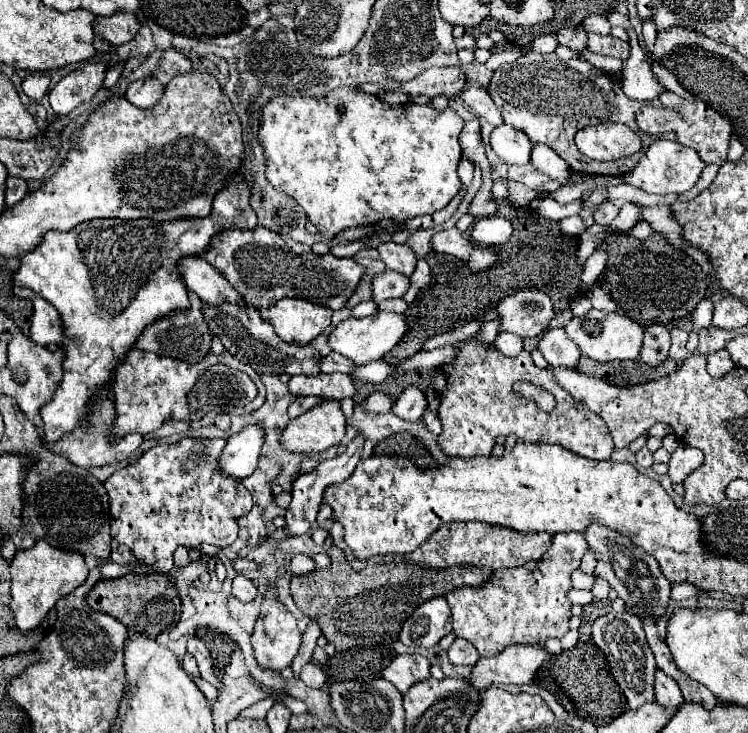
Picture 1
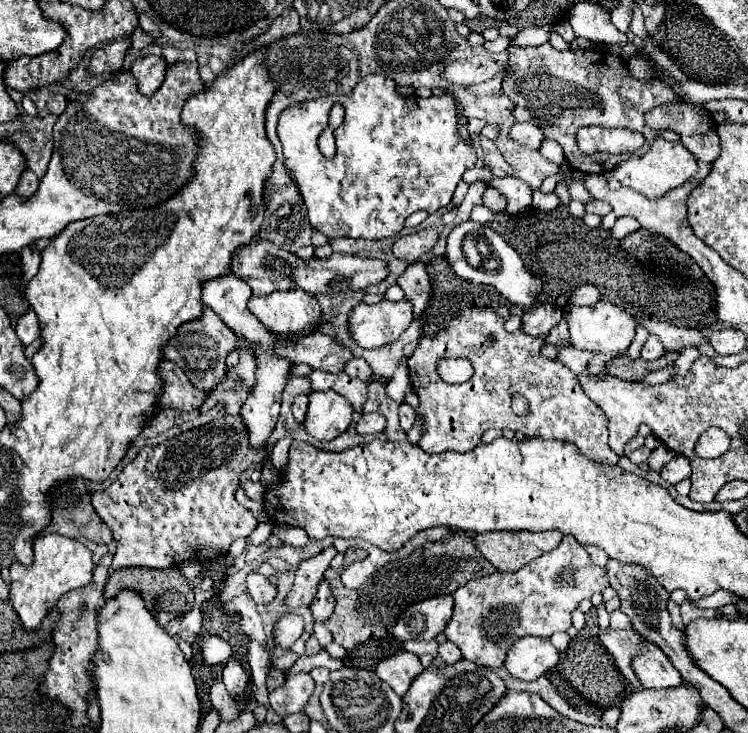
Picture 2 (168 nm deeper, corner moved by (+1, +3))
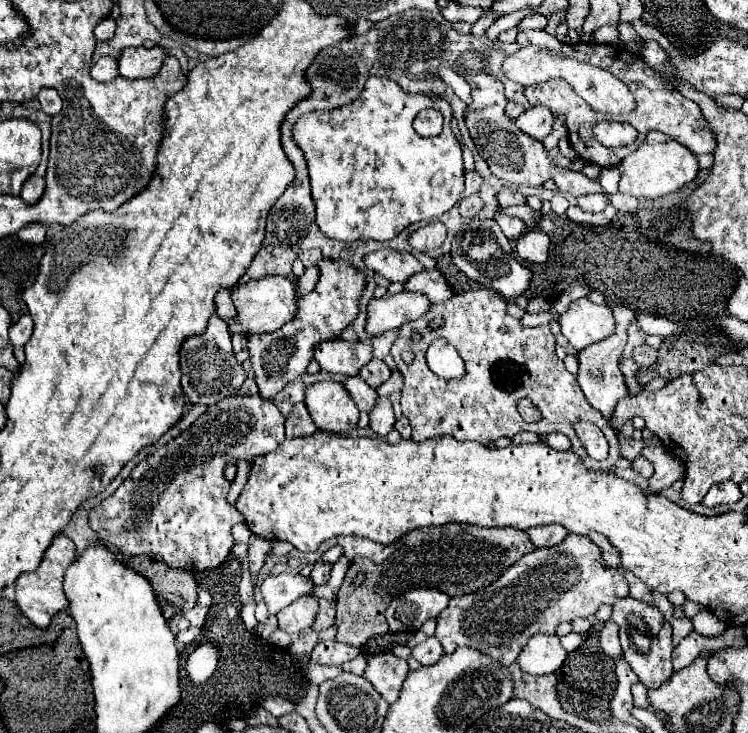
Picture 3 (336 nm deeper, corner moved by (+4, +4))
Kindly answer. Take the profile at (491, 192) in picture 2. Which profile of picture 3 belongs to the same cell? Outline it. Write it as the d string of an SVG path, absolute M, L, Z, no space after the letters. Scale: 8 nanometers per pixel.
M503 188L499 194L497 194L497 200L499 200L499 206L501 208L507 208L507 206L513 206L513 204L525 204L527 198L523 194L519 194L517 190L513 188Z

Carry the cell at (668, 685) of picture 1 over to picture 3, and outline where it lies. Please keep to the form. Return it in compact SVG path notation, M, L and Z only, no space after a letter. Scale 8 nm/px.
M625 598L617 600L613 604L613 622L619 624L619 638L623 646L623 656L631 670L639 676L639 680L647 688L659 688L663 682L669 680L673 674L671 666L671 624L663 618L663 614L657 610L657 606L635 600L635 598Z

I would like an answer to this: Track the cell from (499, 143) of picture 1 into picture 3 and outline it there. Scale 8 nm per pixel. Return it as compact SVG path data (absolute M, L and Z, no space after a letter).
M529 106L519 118L517 118L517 126L537 138L537 140L543 140L549 132L551 132L551 124L555 120L555 114L547 108L547 106Z

